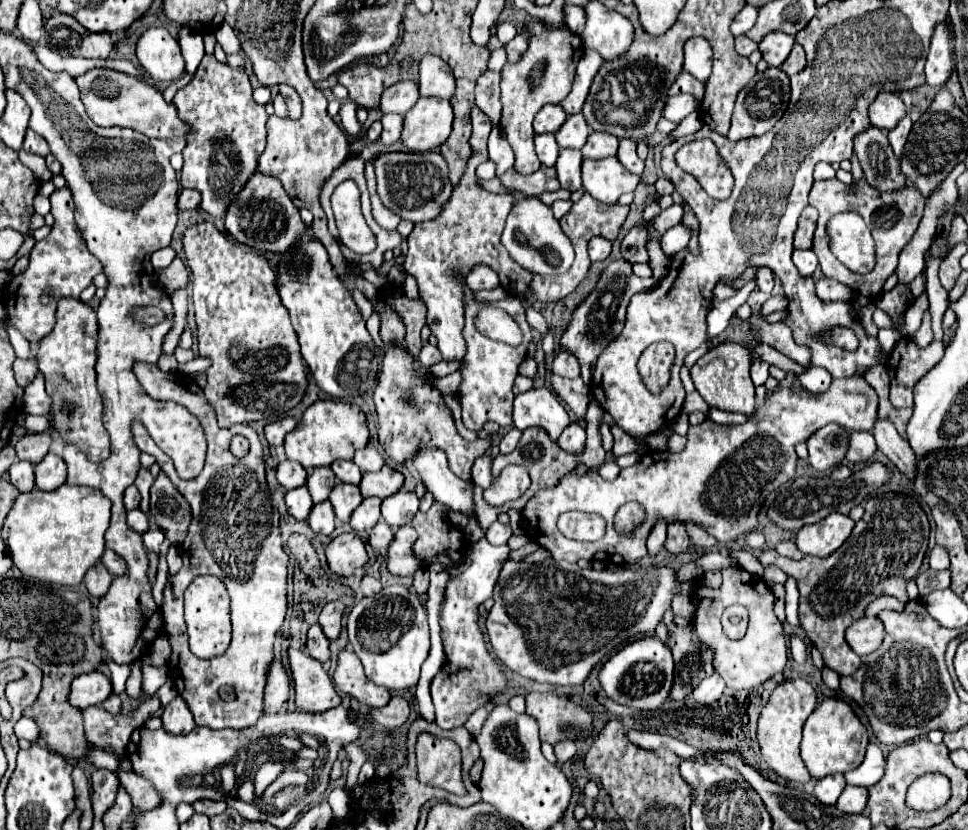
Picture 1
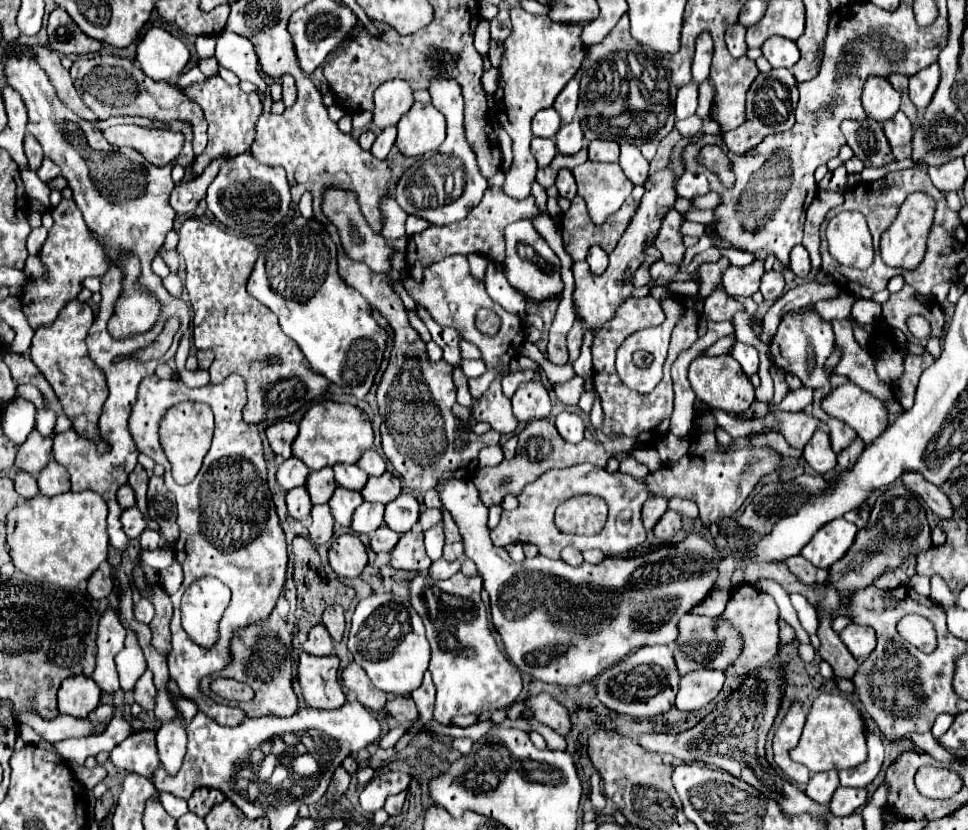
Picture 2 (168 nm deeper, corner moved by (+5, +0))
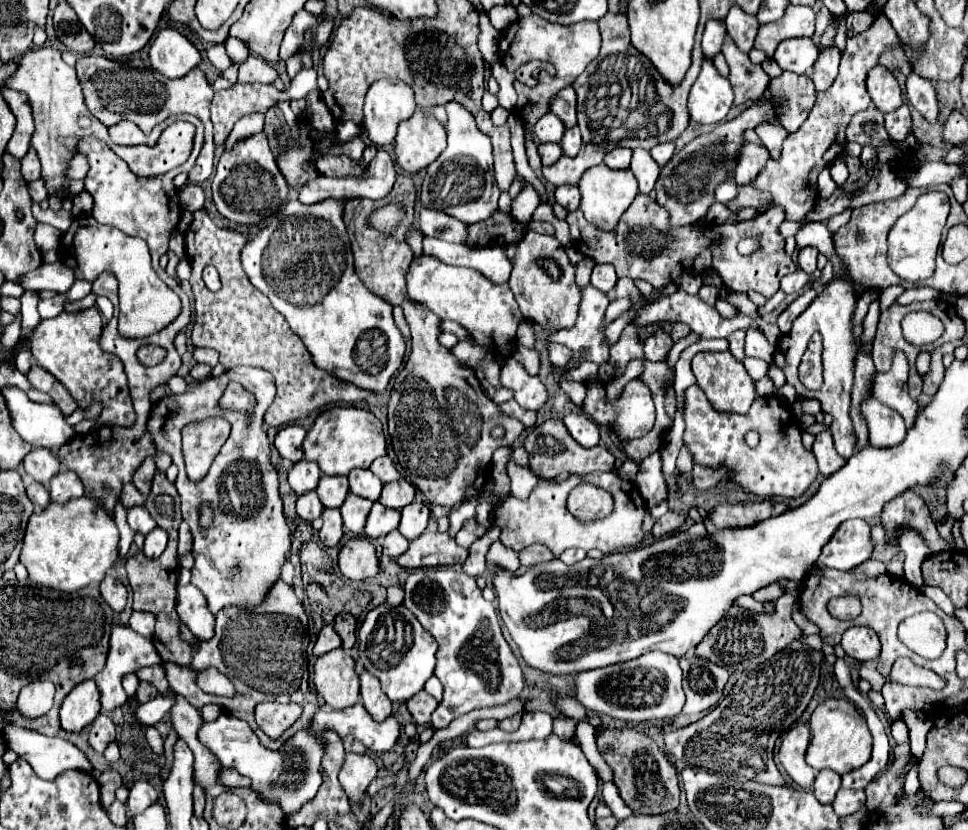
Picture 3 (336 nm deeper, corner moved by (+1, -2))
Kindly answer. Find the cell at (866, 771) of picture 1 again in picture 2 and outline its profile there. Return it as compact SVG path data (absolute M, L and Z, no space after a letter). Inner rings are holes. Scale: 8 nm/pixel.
M869 731L867 733L867 749L869 749L869 757L865 763L839 773L843 787L867 787L877 777L877 773L883 765L883 759L885 759L881 735Z

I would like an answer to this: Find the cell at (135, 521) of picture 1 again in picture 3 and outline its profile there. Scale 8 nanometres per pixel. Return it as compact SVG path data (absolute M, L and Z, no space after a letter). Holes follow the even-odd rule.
M143 505L131 507L131 509L127 511L127 523L131 525L133 531L143 533L143 535L151 533L151 531L157 527L157 523L153 521L153 517L149 515L149 511L147 511Z

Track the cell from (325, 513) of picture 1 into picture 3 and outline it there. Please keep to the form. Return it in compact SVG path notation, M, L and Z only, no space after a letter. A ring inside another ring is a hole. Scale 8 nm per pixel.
M323 509L323 527L319 539L325 547L335 547L343 537L343 521L339 509Z

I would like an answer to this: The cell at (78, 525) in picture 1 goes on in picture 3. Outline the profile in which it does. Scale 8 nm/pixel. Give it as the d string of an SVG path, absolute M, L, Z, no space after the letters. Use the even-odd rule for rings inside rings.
M77 497L63 505L49 503L49 507L31 515L19 561L27 567L29 579L39 587L51 587L69 593L87 585L99 585L103 581L99 591L105 603L109 603L113 611L121 613L127 603L127 589L113 573L105 577L107 569L117 561L117 541L119 531L113 517L93 499Z

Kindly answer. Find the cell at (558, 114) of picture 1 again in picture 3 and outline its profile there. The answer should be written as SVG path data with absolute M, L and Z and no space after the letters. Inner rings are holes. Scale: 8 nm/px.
M545 113L535 125L535 135L541 143L547 143L547 141L559 143L563 137L563 131L565 131L565 125L553 113Z

